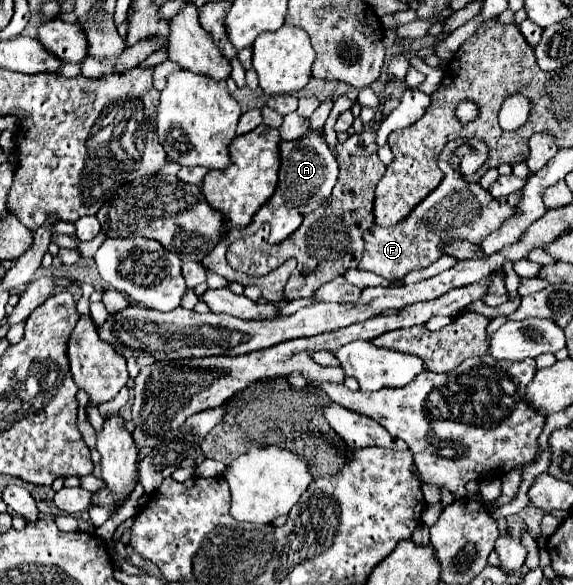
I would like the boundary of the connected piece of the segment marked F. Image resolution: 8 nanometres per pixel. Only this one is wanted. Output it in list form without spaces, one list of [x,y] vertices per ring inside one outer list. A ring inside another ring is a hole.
[[[473,138],[473,142],[451,140],[438,158],[438,167],[444,173],[441,184],[411,212],[411,216],[407,216],[399,224],[389,226],[389,228],[381,228],[379,224],[373,224],[363,234],[365,252],[359,262],[361,270],[375,272],[377,276],[383,276],[389,280],[399,280],[407,272],[425,268],[425,266],[433,264],[435,260],[439,260],[441,258],[439,246],[441,246],[443,238],[447,238],[449,232],[455,232],[455,236],[461,236],[461,230],[465,226],[465,240],[479,244],[479,242],[483,242],[483,238],[487,238],[491,232],[499,230],[501,224],[515,214],[515,206],[501,204],[479,184],[465,182],[461,178],[461,174],[453,170],[453,166],[449,164],[449,158],[453,156],[455,148],[459,148],[459,146],[473,148],[469,154],[465,154],[461,158],[461,172],[475,172],[487,160],[487,146],[483,146],[483,142],[479,142],[477,138]],[[465,164],[471,164],[471,168],[465,168]]]

